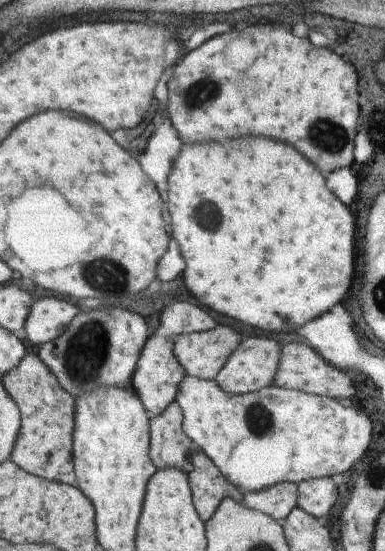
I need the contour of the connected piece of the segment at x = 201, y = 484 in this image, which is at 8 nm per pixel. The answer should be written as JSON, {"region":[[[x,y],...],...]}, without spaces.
{"region":[[[190,451],[189,461],[193,464],[193,471],[188,473],[188,482],[195,511],[201,521],[209,521],[225,497],[242,502],[244,491],[231,485],[203,452]]]}

